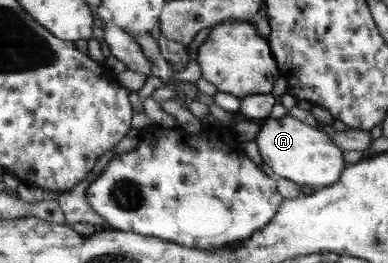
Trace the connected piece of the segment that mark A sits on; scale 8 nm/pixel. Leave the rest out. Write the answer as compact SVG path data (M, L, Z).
M286 115L279 119L269 117L260 125L254 140L266 163L276 177L282 177L297 185L314 188L337 183L346 168L342 148L338 147L326 132Z

